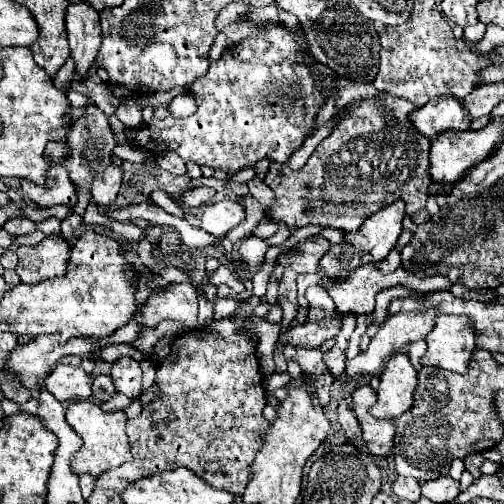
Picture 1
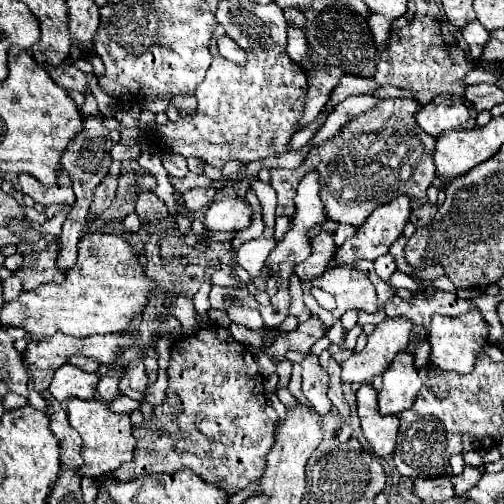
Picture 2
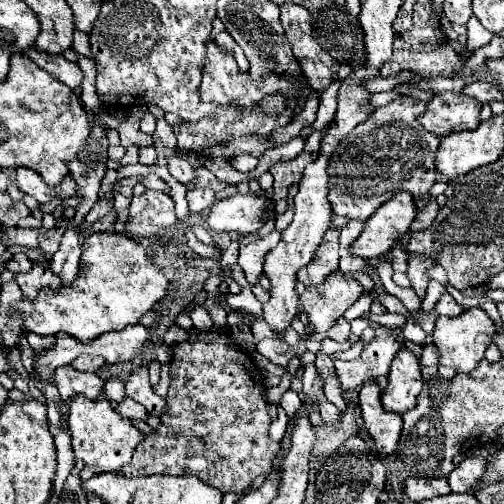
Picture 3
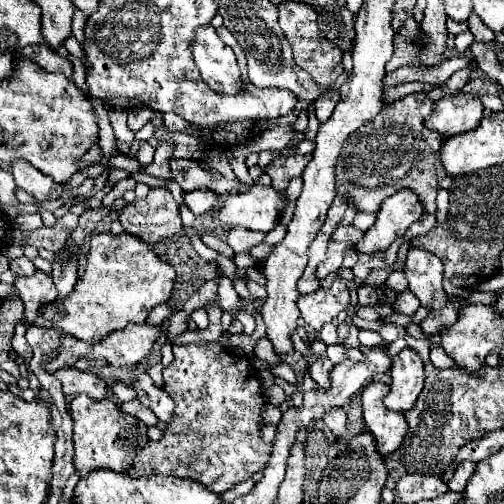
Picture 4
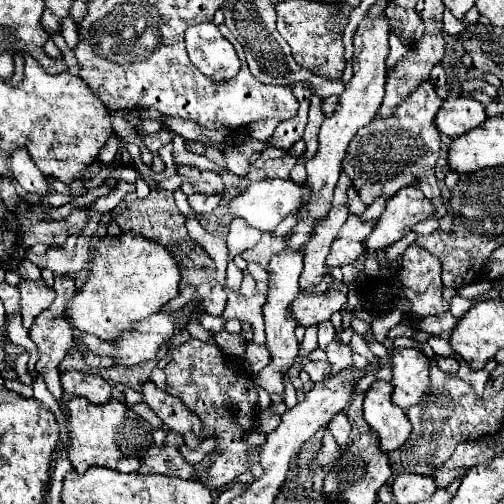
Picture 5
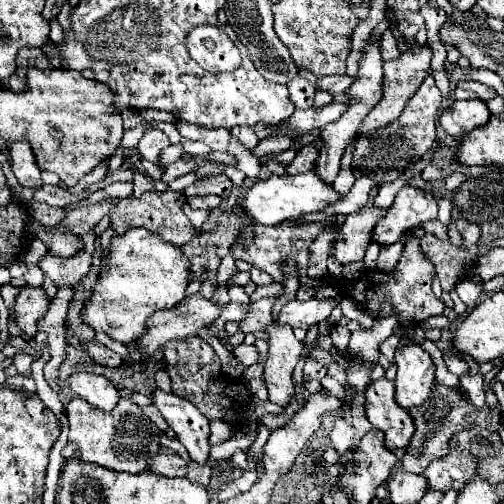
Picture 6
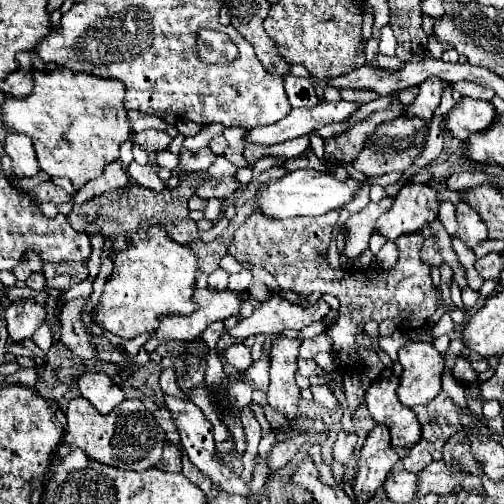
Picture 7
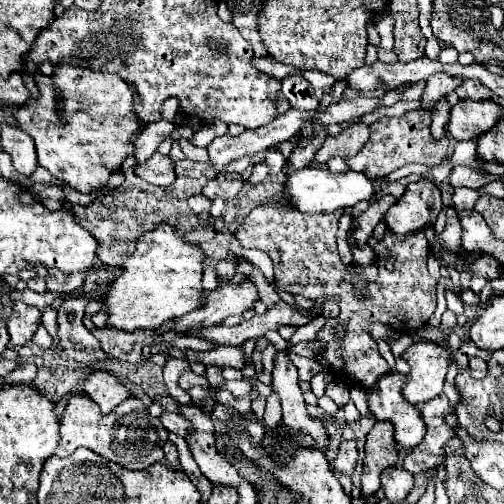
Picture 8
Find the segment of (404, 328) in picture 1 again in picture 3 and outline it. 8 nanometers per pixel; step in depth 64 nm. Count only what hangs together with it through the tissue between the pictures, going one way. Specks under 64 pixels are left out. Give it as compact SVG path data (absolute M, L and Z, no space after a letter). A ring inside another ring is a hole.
M378 328L376 338L368 346L364 346L360 358L350 362L334 360L342 394L346 394L352 388L362 388L362 384L366 384L368 380L388 374L390 362L394 354L400 350L402 342L404 336L400 328L398 328L398 336L394 336L390 328Z

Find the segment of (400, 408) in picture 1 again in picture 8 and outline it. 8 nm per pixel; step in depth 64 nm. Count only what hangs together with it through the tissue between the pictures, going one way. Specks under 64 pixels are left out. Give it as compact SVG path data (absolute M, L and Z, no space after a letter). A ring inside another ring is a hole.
M426 340L416 342L404 352L404 360L410 364L410 374L402 394L410 404L420 404L442 394L444 378L452 364L448 348Z

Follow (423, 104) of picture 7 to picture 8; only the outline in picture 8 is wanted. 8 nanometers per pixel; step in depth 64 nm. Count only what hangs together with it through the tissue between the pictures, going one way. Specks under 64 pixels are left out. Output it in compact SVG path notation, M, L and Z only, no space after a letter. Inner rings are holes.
M436 72L426 80L426 88L422 94L424 108L428 108L428 102L436 102L444 96L448 96L452 90L456 90L462 84L460 76L450 76L446 72Z

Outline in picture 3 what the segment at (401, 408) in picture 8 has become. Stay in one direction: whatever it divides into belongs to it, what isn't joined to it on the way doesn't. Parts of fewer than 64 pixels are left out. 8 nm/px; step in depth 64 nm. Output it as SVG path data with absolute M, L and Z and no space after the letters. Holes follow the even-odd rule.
M372 380L362 386L358 394L358 404L362 408L364 426L376 442L378 454L392 454L398 448L402 432L402 416L386 412L380 402L382 388Z

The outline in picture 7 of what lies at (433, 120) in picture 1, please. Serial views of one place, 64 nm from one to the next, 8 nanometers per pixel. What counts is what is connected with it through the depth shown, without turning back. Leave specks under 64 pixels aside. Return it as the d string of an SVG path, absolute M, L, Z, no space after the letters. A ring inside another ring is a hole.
M462 98L454 104L454 110L444 118L444 126L458 140L468 140L470 134L486 130L496 116L496 108L492 102Z

